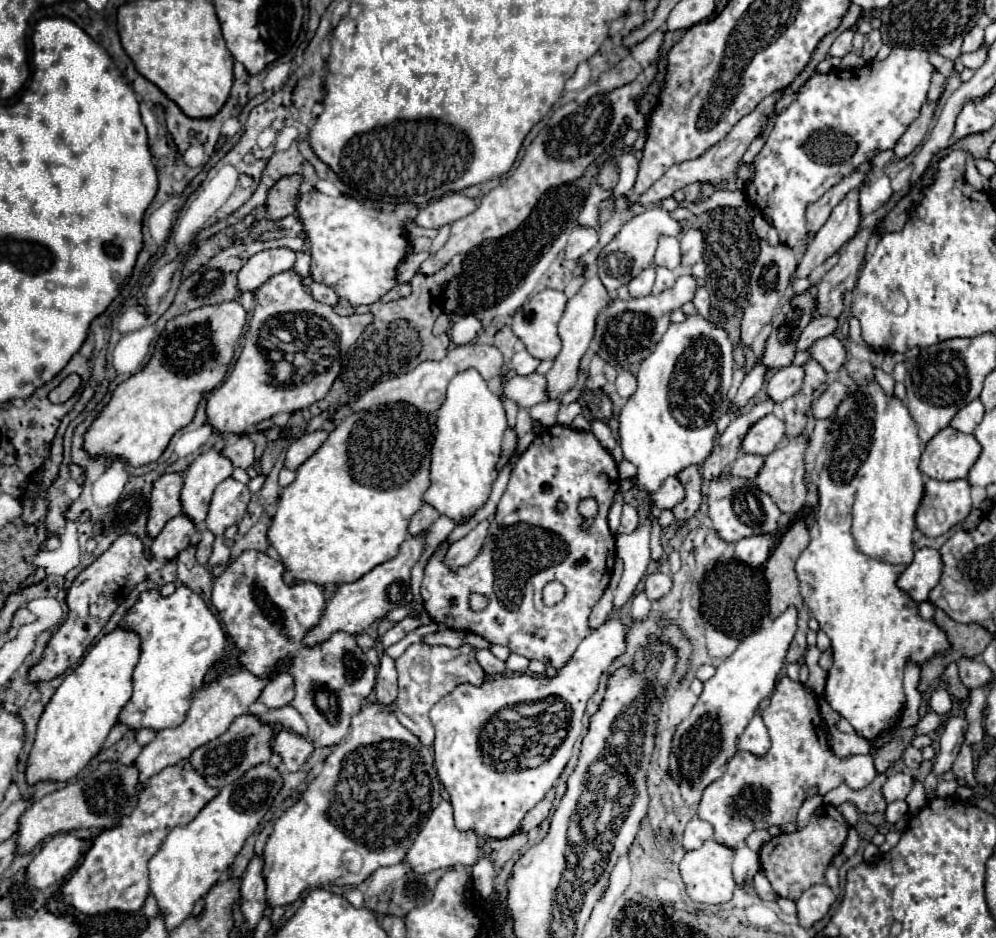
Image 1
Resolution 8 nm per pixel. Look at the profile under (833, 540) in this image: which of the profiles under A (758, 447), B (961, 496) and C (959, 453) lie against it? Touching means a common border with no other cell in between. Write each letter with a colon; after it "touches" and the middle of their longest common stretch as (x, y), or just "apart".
A: apart
B: touches (919, 503)
C: touches (919, 462)

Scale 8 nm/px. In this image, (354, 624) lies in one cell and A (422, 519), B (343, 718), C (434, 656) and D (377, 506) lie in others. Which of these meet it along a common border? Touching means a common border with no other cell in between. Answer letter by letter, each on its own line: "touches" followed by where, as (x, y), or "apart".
A: touches (416, 535)
B: touches (329, 636)
C: apart
D: touches (376, 565)

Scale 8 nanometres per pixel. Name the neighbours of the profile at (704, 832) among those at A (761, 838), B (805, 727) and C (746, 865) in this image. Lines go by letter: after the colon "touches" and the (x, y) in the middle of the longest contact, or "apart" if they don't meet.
A: apart
B: touches (708, 822)
C: apart

